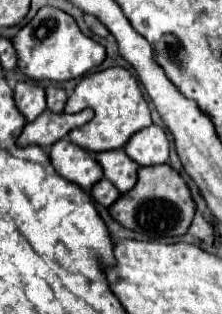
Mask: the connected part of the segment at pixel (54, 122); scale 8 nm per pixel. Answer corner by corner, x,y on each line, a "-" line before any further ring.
45,109
35,121
25,125
23,133
17,139
17,145
19,147
39,145
43,149
49,149
53,143
63,139
71,129
81,127
81,125
85,125
91,119
93,119
93,111
91,109
85,109
81,113
75,113
75,115
53,113
53,111

